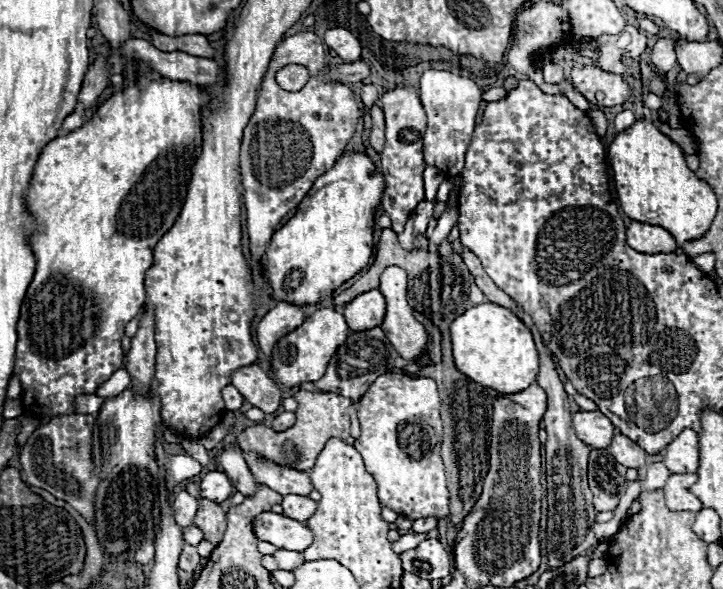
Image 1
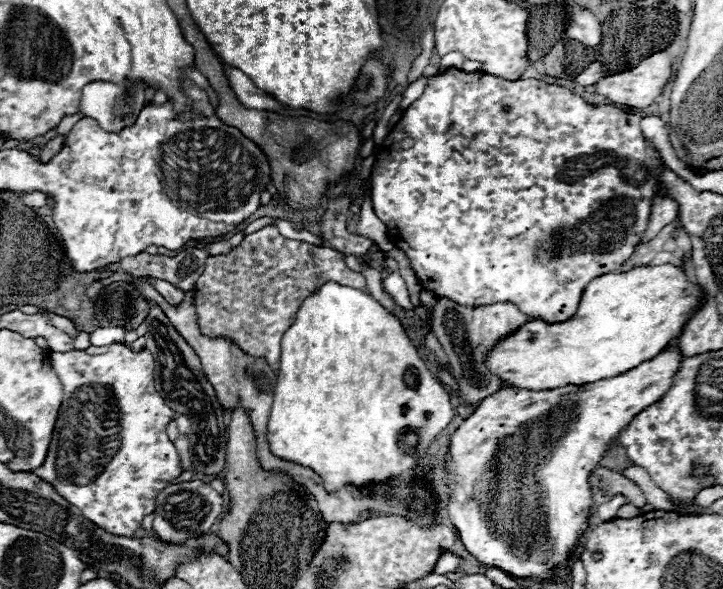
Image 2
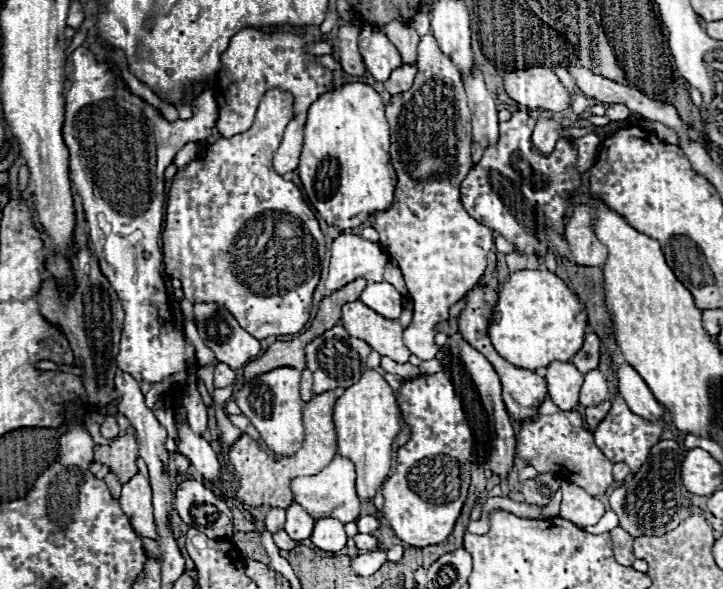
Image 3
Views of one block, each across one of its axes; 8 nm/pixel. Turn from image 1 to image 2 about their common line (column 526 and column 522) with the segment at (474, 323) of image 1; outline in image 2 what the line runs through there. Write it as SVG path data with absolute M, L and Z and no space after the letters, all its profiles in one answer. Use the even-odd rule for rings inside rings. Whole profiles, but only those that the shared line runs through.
M662 264L662 266L638 266L628 272L610 272L590 280L586 286L576 314L560 324L546 324L542 320L526 322L516 334L500 342L488 356L486 366L498 374L508 386L514 388L560 388L566 384L590 384L602 378L612 378L630 368L636 368L640 362L652 360L662 352L670 340L678 338L684 330L684 324L700 308L702 288L694 284L682 266Z

